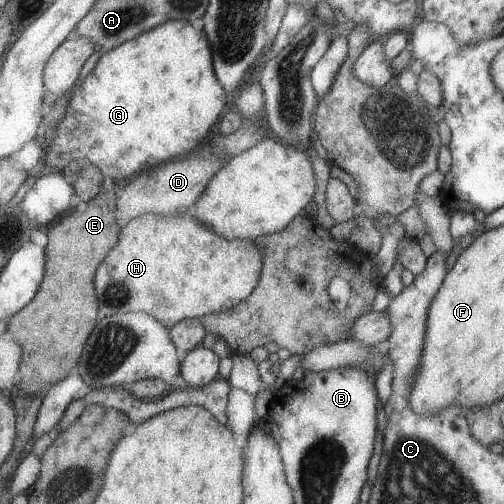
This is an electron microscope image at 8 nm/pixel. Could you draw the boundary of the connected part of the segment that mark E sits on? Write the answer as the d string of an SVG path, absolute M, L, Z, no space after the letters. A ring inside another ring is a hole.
M104 180L101 192L79 206L79 211L72 211L70 216L62 218L46 233L48 241L44 246L45 270L43 280L35 296L19 312L15 312L12 318L6 322L6 334L9 335L21 347L21 362L19 362L18 377L21 381L17 384L17 390L23 391L21 398L27 400L35 396L45 396L49 386L53 382L59 382L67 376L67 372L76 366L79 355L82 354L83 342L91 334L93 326L97 322L98 302L94 289L94 274L97 266L111 247L117 242L120 226L115 222L115 202L118 198L112 181Z

